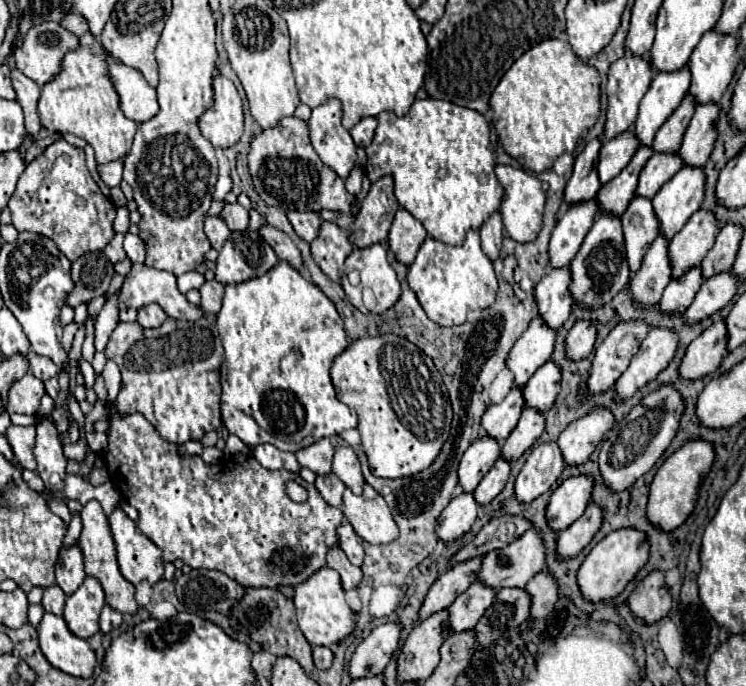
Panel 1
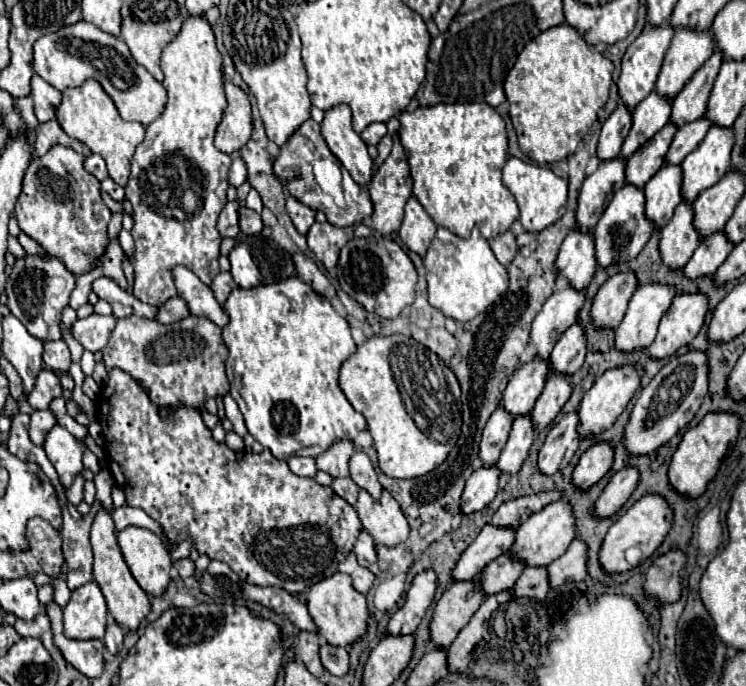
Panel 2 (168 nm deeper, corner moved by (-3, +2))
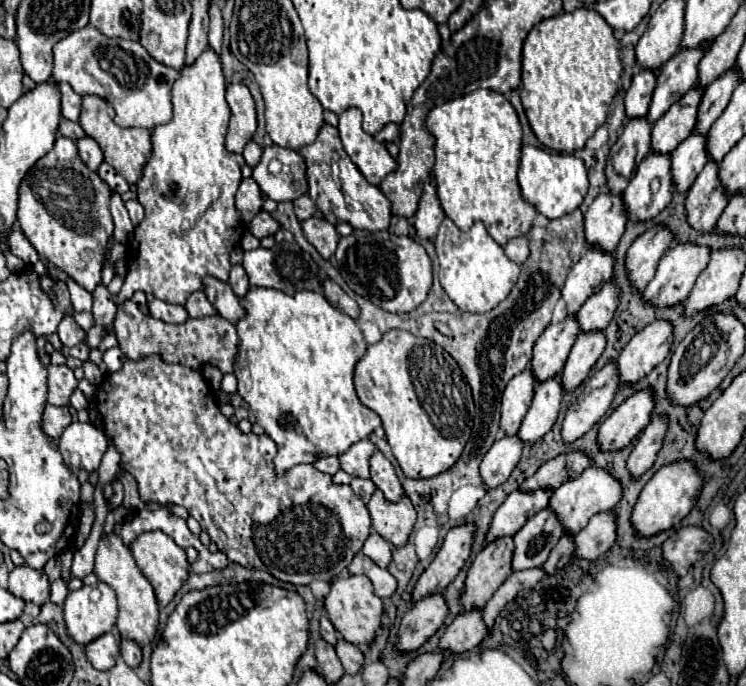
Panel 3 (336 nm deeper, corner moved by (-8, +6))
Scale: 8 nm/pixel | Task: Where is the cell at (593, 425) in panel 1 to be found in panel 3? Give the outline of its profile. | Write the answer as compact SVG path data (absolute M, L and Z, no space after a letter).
M653 320L643 330L633 334L617 358L621 382L633 384L647 376L671 352L673 340L673 324L667 320Z

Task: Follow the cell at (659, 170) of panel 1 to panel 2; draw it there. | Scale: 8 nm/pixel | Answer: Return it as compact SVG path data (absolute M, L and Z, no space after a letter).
M706 118L682 126L668 148L668 156L664 158L664 164L680 164L692 150L696 150L696 146L704 140L708 130L710 130L710 122Z

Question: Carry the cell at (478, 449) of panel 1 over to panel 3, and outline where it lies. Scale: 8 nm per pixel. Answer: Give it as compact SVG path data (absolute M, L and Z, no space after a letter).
M525 368L507 384L501 404L501 428L505 430L507 436L519 432L519 426L531 406L535 388L537 388L537 380L531 368Z

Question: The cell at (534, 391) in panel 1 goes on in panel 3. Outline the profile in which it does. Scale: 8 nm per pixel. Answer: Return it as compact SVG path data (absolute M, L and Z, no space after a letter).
M609 280L603 284L599 292L589 296L589 300L585 300L585 304L579 308L577 318L581 330L591 332L607 328L609 320L613 318L613 312L617 310L617 304L619 304L619 288L613 280Z

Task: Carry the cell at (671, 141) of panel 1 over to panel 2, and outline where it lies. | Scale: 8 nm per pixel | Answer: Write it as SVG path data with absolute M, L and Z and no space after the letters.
M714 52L710 56L710 60L690 78L690 82L674 98L670 124L676 124L678 128L682 128L684 124L688 124L692 120L700 120L700 116L704 116L712 84L716 80L720 64L722 64L720 60L722 60L722 56L718 52Z

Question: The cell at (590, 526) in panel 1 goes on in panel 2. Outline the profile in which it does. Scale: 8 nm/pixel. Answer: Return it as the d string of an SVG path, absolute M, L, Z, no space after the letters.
M624 468L616 472L606 484L604 492L596 498L594 508L592 508L592 518L604 520L604 518L614 516L622 508L622 504L630 498L636 484L638 484L636 468Z

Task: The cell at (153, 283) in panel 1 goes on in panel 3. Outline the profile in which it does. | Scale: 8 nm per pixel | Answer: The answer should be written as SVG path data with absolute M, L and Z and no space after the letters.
M205 278L205 294L209 302L217 308L217 312L235 324L241 316L245 316L245 308L241 308L241 300L235 296L235 292L229 288L227 282L221 282L217 278Z

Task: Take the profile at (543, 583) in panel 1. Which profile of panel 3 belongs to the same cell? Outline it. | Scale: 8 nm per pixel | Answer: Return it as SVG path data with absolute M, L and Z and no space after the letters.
M615 510L599 512L589 520L589 524L577 534L577 558L595 560L603 552L607 552L617 540L617 514Z

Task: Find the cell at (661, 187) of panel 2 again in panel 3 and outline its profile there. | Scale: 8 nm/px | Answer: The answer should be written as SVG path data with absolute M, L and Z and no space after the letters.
M693 132L671 154L671 174L675 188L685 192L697 178L699 170L703 170L707 160L707 136L697 136L697 132Z

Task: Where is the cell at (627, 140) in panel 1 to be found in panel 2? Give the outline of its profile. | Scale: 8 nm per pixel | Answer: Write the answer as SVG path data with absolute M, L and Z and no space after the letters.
M652 92L646 100L642 100L632 112L632 128L618 156L624 156L626 160L628 156L632 156L632 152L636 152L636 148L646 144L656 132L660 132L660 128L668 124L670 106L672 106L670 100L660 98L656 92Z

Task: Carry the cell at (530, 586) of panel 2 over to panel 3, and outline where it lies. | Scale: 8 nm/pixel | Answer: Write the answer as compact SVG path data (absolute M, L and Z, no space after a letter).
M563 534L563 538L555 544L555 548L551 550L549 560L543 564L545 574L555 574L559 568L563 568L575 554L575 540L573 534Z

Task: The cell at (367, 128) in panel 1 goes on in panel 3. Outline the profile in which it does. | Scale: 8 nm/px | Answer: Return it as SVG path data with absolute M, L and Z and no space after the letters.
M387 124L377 136L375 136L377 142L397 142L399 140L399 124Z

